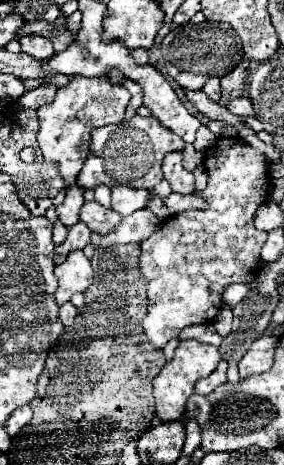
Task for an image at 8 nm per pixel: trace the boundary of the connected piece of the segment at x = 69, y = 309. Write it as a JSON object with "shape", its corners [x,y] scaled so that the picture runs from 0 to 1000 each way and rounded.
{"shape":[[[229,649],[229,654],[208,662],[208,688],[215,688],[229,701],[250,701],[250,697],[257,697],[264,675],[271,675],[271,662],[264,662],[250,649]]]}

